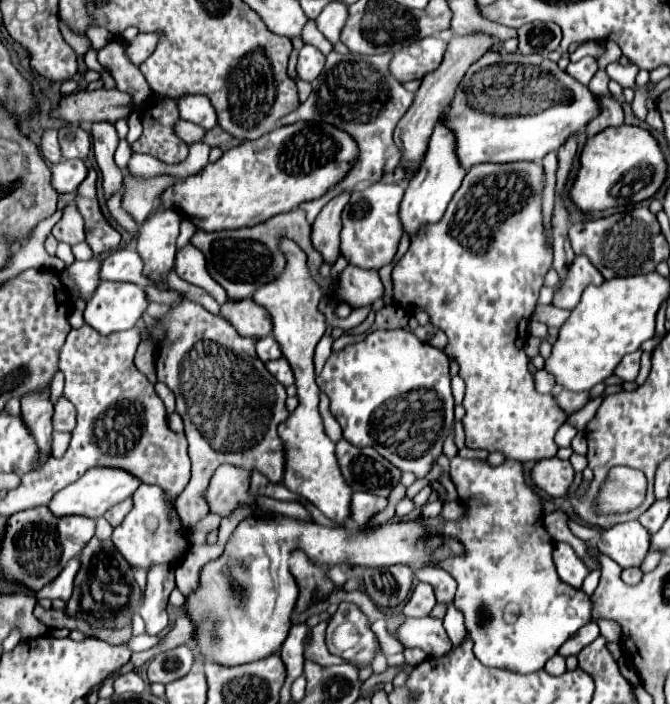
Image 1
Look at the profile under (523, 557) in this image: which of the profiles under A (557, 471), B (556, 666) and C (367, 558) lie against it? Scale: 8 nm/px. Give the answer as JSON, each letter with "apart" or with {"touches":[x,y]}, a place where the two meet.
{"A":{"touches":[532,482]},"B":{"touches":[547,660]},"C":{"touches":[441,546]}}

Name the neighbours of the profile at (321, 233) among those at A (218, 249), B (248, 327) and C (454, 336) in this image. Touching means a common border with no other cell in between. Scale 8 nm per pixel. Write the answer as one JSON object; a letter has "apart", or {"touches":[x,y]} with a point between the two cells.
{"A":{"touches":[312,244]},"B":"apart","C":"apart"}

